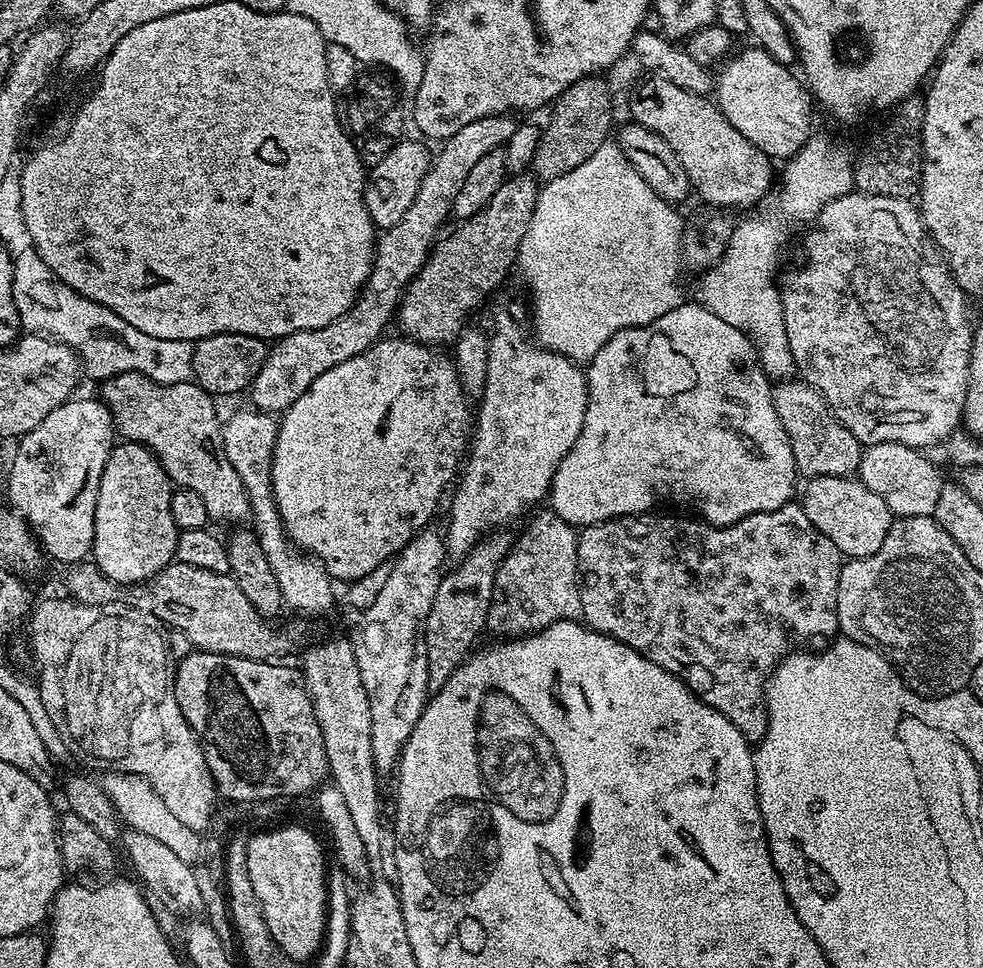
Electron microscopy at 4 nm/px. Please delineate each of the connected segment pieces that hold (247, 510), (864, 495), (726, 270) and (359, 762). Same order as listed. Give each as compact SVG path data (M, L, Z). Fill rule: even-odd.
M123 372L103 381L102 399L110 410L112 422L117 433L120 432L125 441L146 446L158 458L162 470L172 479L173 485L194 490L206 502L209 521L221 520L224 524L244 526L251 521L252 507L250 498L244 489L242 478L238 478L238 470L230 466L230 458L226 458L224 449L224 429L222 416L216 413L217 401L206 390L202 390L194 382L178 382L177 384L159 384L137 372Z
M814 476L807 481L804 488L802 506L806 510L806 518L838 546L845 557L855 558L869 556L886 542L886 534L894 519L892 511L858 478L852 476Z
M812 147L801 148L799 154L783 165L784 173L781 176L779 173L778 191L771 197L772 204L765 203L752 214L757 216L741 224L739 221L733 227L720 263L699 277L699 303L752 339L762 357L764 372L772 382L791 380L797 375L794 354L790 354L786 342L778 276L776 280L776 263L780 260L780 247L788 236L788 220L811 221L831 200L842 198L854 188L854 160L850 152L848 156L844 148Z
M336 636L325 644L316 644L304 656L302 680L316 711L322 730L331 783L340 791L354 821L354 827L366 846L369 861L380 856L380 780L371 749L370 705L355 662L351 639Z

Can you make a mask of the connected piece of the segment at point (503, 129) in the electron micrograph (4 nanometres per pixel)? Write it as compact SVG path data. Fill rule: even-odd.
M512 114L478 118L478 122L466 122L462 130L439 145L440 153L431 157L422 186L414 202L410 202L410 210L406 210L406 214L402 214L394 226L379 233L374 245L372 272L352 309L342 314L342 318L330 322L330 326L322 326L318 330L302 330L275 341L269 347L262 370L258 370L258 378L251 382L251 407L269 414L287 412L291 404L298 402L298 398L310 390L314 378L326 374L326 370L334 370L338 362L350 362L350 358L362 354L385 335L384 327L391 320L393 323L408 283L428 260L428 253L432 251L437 239L436 231L443 226L444 219L449 219L452 200L462 187L462 182L466 182L474 162L478 162L478 158L490 150L503 148L510 134L514 134L517 123L517 117Z

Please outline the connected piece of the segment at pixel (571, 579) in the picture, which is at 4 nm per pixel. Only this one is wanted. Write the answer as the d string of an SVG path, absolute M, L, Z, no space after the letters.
M539 512L523 525L524 533L515 537L512 548L496 571L486 625L487 631L496 635L493 637L531 636L559 620L581 619L580 578L576 570L577 529L556 512Z

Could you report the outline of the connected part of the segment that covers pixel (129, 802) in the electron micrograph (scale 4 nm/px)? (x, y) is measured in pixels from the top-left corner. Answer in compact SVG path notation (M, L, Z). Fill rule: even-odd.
M105 771L101 776L104 776L98 780L101 790L108 795L110 802L116 807L117 817L127 827L142 830L142 834L162 842L171 852L178 854L182 862L190 865L197 863L196 859L200 856L201 833L190 830L190 826L184 825L179 818L174 818L174 813L166 807L166 802L162 802L158 794L154 794L148 780L129 772Z

